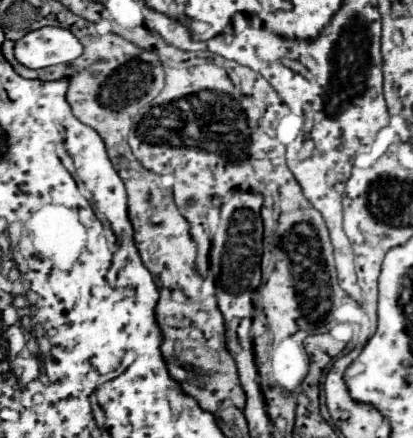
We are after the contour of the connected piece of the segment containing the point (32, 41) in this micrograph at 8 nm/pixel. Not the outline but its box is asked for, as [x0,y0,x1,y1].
[16,27,82,69]

